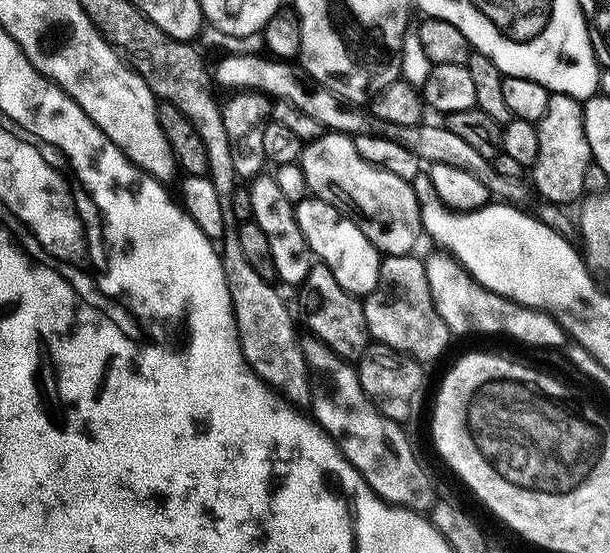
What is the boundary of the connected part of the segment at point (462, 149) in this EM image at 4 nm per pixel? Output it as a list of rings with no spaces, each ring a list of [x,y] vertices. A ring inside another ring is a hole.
[[[276,61],[274,63],[272,67],[266,67],[260,73],[260,77],[267,87],[265,87],[267,94],[278,101],[292,99],[300,106],[297,108],[300,108],[303,114],[314,118],[316,122],[320,122],[327,132],[341,133],[351,137],[355,135],[371,135],[372,137],[384,137],[388,141],[396,141],[396,145],[404,145],[404,149],[408,149],[408,153],[417,155],[423,164],[439,163],[440,165],[452,165],[456,169],[464,169],[468,173],[472,173],[483,183],[487,192],[495,200],[505,201],[510,205],[519,202],[517,200],[518,190],[524,185],[523,180],[513,179],[512,177],[500,177],[500,173],[494,171],[494,164],[491,160],[480,157],[480,153],[476,153],[476,149],[471,149],[461,137],[456,137],[456,133],[449,131],[446,126],[426,127],[427,125],[422,125],[413,127],[412,125],[398,125],[384,117],[380,117],[365,106],[351,105],[343,101],[340,96],[334,95],[331,91],[325,89],[309,91],[308,88],[301,87],[298,84],[297,77],[286,68],[289,66],[285,62]]]

